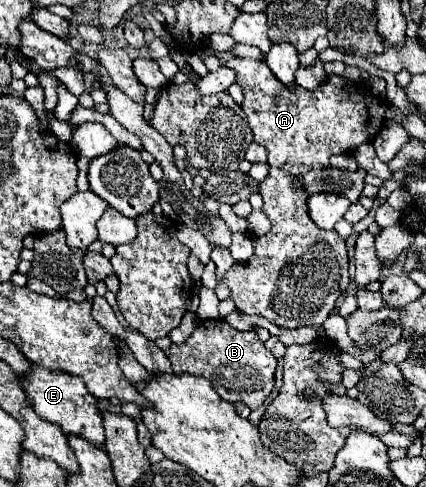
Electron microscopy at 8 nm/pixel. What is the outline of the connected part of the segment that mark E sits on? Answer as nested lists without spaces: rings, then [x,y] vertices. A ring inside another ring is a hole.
[[[33,365],[33,371],[27,377],[21,377],[21,385],[25,387],[27,397],[33,403],[33,409],[43,419],[57,423],[65,435],[77,433],[77,437],[85,437],[91,445],[103,447],[105,433],[103,433],[101,411],[97,407],[97,399],[87,391],[81,377],[73,377],[73,375],[67,375],[61,371],[45,371],[45,369]]]

